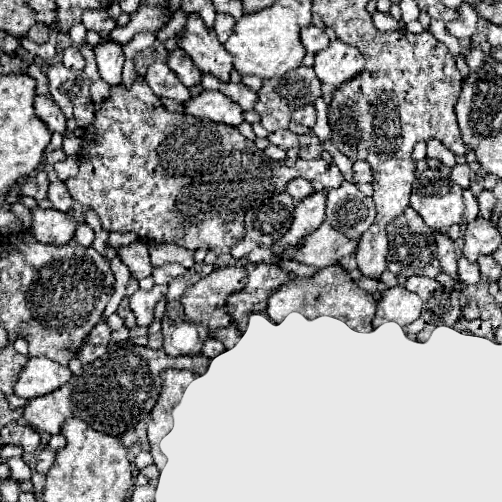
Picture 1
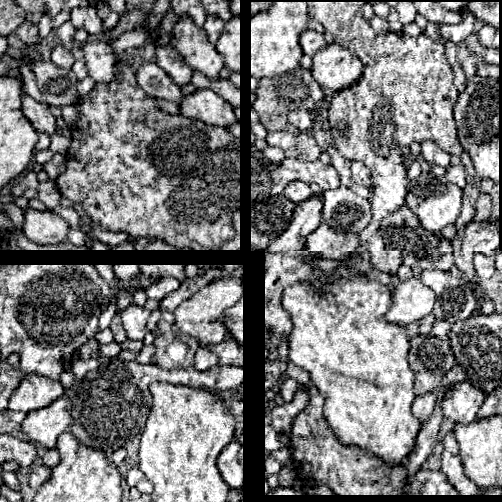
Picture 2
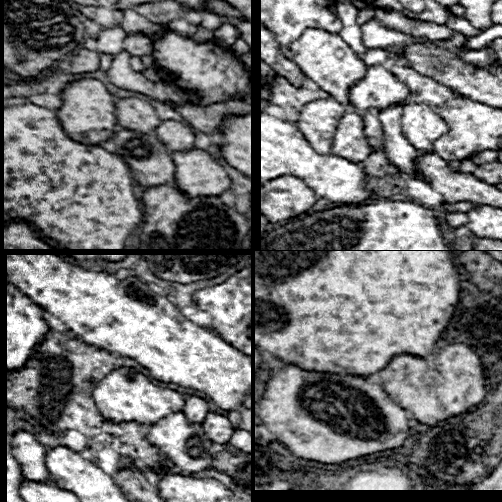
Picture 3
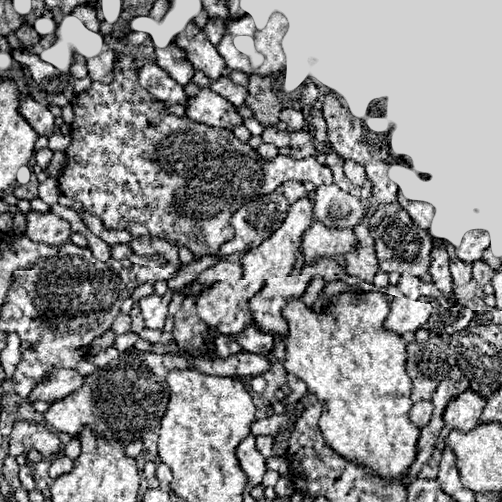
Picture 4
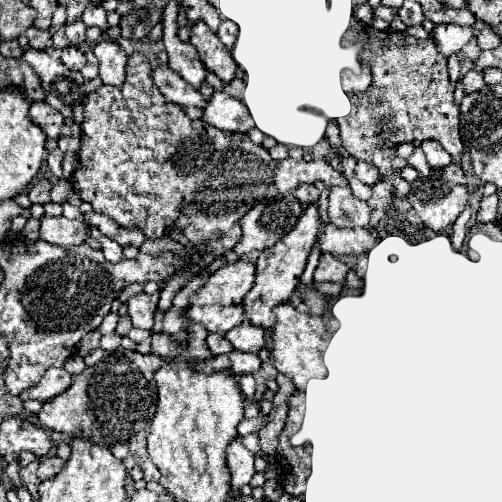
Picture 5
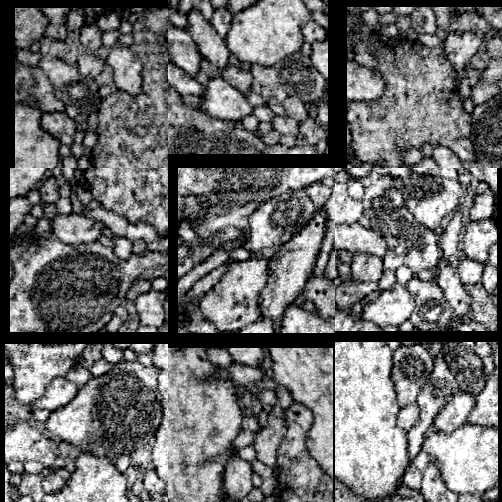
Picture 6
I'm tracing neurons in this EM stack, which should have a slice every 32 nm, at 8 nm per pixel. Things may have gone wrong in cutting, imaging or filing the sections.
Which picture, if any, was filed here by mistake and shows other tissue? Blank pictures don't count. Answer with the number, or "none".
3

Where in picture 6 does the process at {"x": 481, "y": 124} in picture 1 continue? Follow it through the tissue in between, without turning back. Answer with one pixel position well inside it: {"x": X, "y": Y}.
{"x": 501, "y": 130}

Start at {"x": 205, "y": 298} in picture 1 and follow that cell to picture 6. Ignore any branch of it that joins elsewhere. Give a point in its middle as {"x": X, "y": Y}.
{"x": 232, "y": 304}

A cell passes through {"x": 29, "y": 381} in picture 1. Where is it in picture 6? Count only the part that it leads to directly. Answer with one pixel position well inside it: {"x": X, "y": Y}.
{"x": 60, "y": 392}

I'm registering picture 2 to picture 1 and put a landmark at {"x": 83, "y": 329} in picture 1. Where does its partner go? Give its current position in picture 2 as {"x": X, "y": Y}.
{"x": 75, "y": 342}

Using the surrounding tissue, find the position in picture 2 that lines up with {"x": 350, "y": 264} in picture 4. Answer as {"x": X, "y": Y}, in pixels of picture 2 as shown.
{"x": 375, "y": 259}

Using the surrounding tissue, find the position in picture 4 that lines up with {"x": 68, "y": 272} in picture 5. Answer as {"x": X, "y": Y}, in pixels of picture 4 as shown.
{"x": 79, "y": 274}

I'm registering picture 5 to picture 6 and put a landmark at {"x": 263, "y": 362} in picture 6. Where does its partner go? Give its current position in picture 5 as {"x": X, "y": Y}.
{"x": 265, "y": 349}

